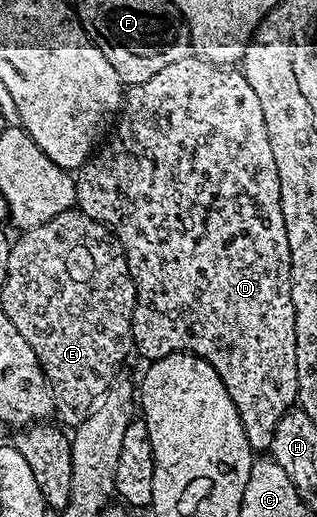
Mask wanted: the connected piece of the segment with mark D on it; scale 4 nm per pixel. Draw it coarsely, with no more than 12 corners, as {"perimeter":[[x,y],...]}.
{"perimeter":[[190,55],[124,90],[76,208],[135,353],[202,357],[254,451],[297,405],[263,107]]}

